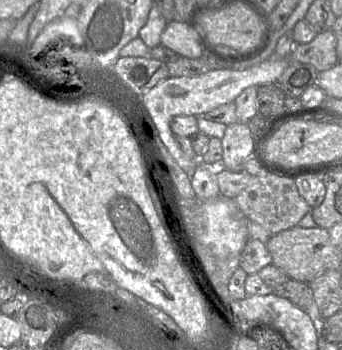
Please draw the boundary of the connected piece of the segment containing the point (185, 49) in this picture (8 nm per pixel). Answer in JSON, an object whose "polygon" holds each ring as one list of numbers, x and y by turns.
{"polygon":[[181,21,167,23,161,34,161,45,187,58,198,59,203,55,194,31]]}

